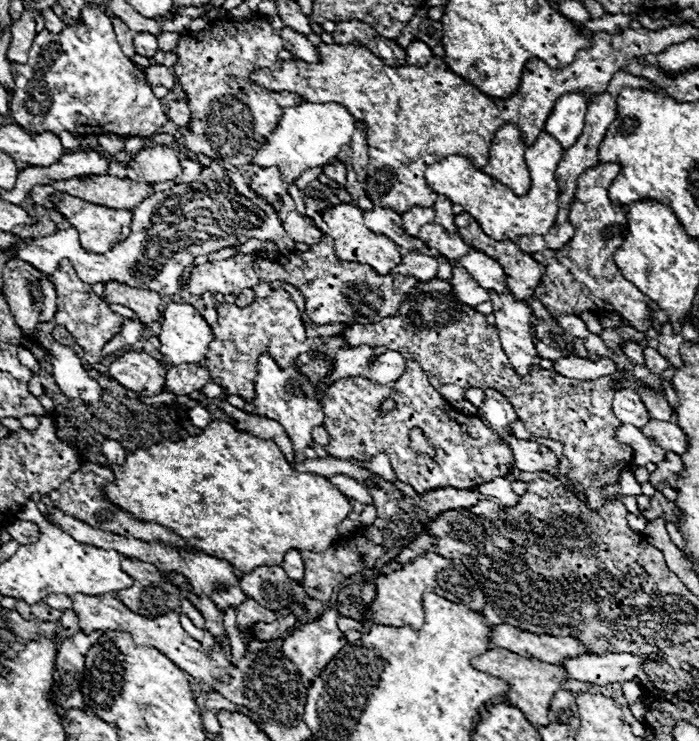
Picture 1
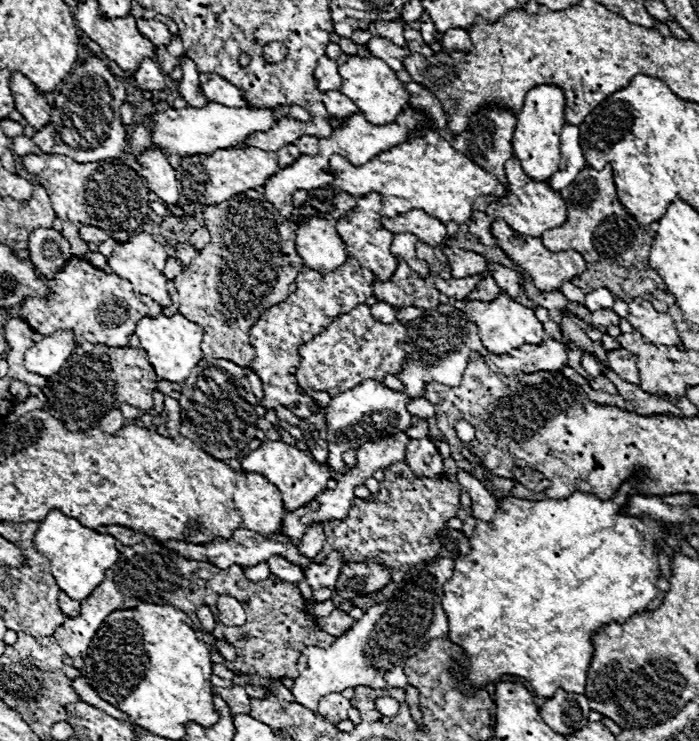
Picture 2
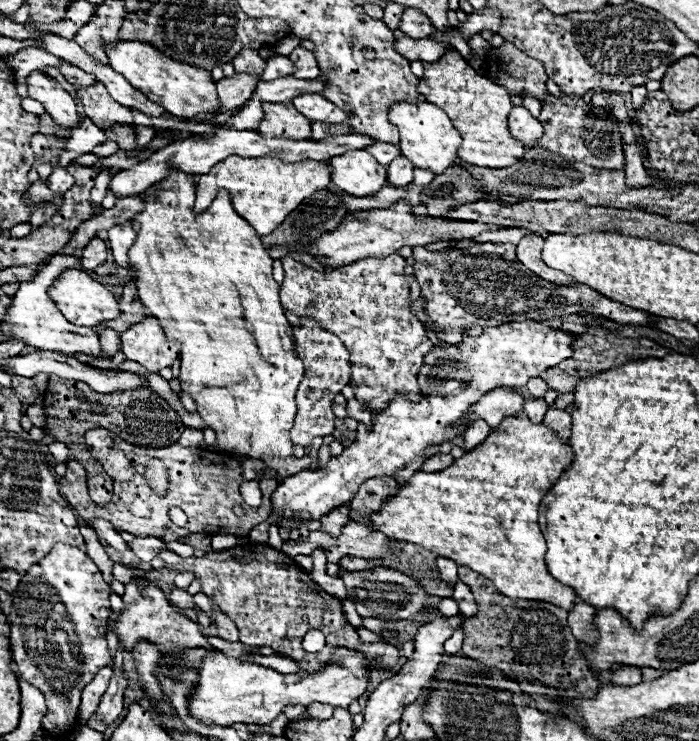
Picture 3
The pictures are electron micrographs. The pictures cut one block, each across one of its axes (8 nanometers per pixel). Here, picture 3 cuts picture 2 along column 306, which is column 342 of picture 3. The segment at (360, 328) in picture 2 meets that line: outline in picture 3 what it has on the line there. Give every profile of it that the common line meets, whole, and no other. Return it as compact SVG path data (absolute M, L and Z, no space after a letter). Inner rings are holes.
M300 318L298 324L292 324L294 336L296 336L296 350L298 356L304 362L304 380L296 392L296 404L298 414L290 432L290 440L294 446L306 448L312 438L316 436L330 436L334 430L334 412L332 412L332 400L344 386L350 384L350 352L344 346L344 342L328 332L326 328L320 328L316 320Z

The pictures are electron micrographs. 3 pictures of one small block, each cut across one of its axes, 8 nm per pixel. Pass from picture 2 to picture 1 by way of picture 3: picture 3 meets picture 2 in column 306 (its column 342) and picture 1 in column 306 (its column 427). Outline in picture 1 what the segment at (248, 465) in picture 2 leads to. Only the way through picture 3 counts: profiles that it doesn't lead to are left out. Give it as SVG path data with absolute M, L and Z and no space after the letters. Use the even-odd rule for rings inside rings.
M310 352L298 358L294 368L282 370L270 354L262 354L258 358L258 378L256 378L256 396L254 396L254 414L276 420L288 434L294 448L294 462L304 462L304 450L314 446L310 436L314 426L322 426L322 414L318 414L318 402L314 400L314 390L322 378L330 372L330 362L318 356L318 352Z

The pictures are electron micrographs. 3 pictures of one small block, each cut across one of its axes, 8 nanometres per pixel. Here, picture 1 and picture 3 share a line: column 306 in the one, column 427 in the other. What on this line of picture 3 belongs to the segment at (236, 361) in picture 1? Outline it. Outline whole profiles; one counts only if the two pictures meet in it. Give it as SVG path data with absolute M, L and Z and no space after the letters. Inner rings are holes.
M392 254L384 260L360 260L356 264L332 270L332 272L316 272L290 256L282 258L282 266L286 270L286 278L280 284L280 302L288 312L296 316L310 316L312 320L320 322L326 330L336 334L346 348L350 350L352 360L352 380L350 386L354 388L354 398L368 404L372 414L382 412L390 402L392 396L406 396L410 402L420 402L422 394L418 388L418 372L422 366L424 356L434 346L426 336L424 324L410 312L408 302L408 282L402 276L406 260L398 254Z

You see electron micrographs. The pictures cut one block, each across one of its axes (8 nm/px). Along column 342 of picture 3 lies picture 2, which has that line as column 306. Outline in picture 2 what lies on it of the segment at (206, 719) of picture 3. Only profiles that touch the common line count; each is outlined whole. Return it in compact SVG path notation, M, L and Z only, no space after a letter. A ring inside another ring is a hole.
M438 558L412 566L406 572L404 586L386 602L370 606L352 628L336 638L330 648L308 646L298 660L298 678L294 680L292 694L298 704L316 712L320 696L328 692L342 692L346 688L404 688L408 678L404 664L410 656L420 652L430 640L448 634L448 620L442 608L442 586L450 580L454 570L452 558Z

